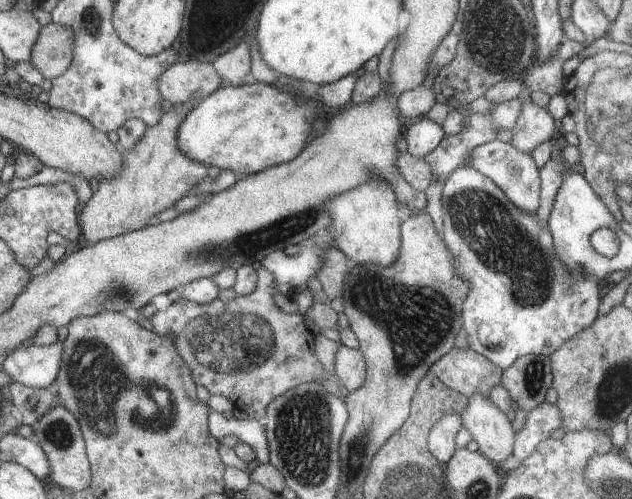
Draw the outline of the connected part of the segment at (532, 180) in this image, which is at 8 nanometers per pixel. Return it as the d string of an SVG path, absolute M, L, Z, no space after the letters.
M495 138L473 149L470 167L493 179L506 192L507 199L513 205L532 216L536 215L540 208L540 170L535 166L532 154L520 152L509 142Z

